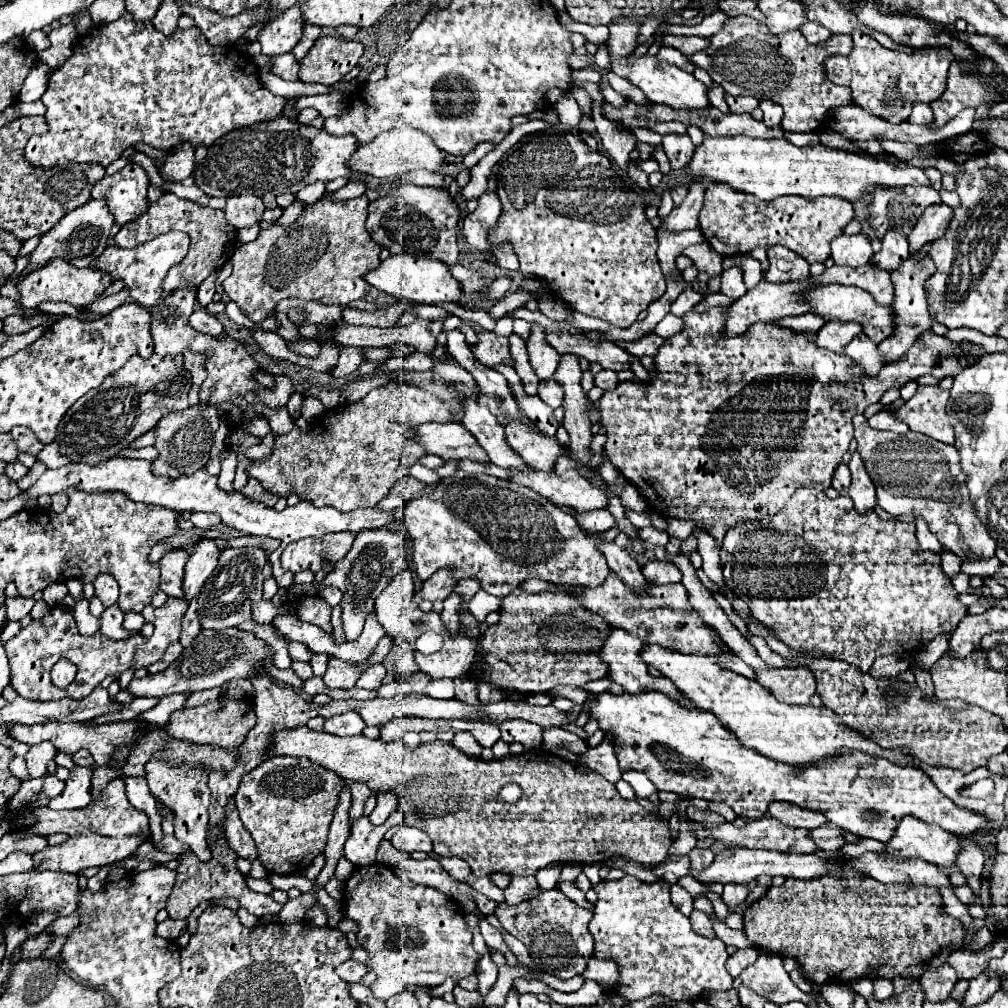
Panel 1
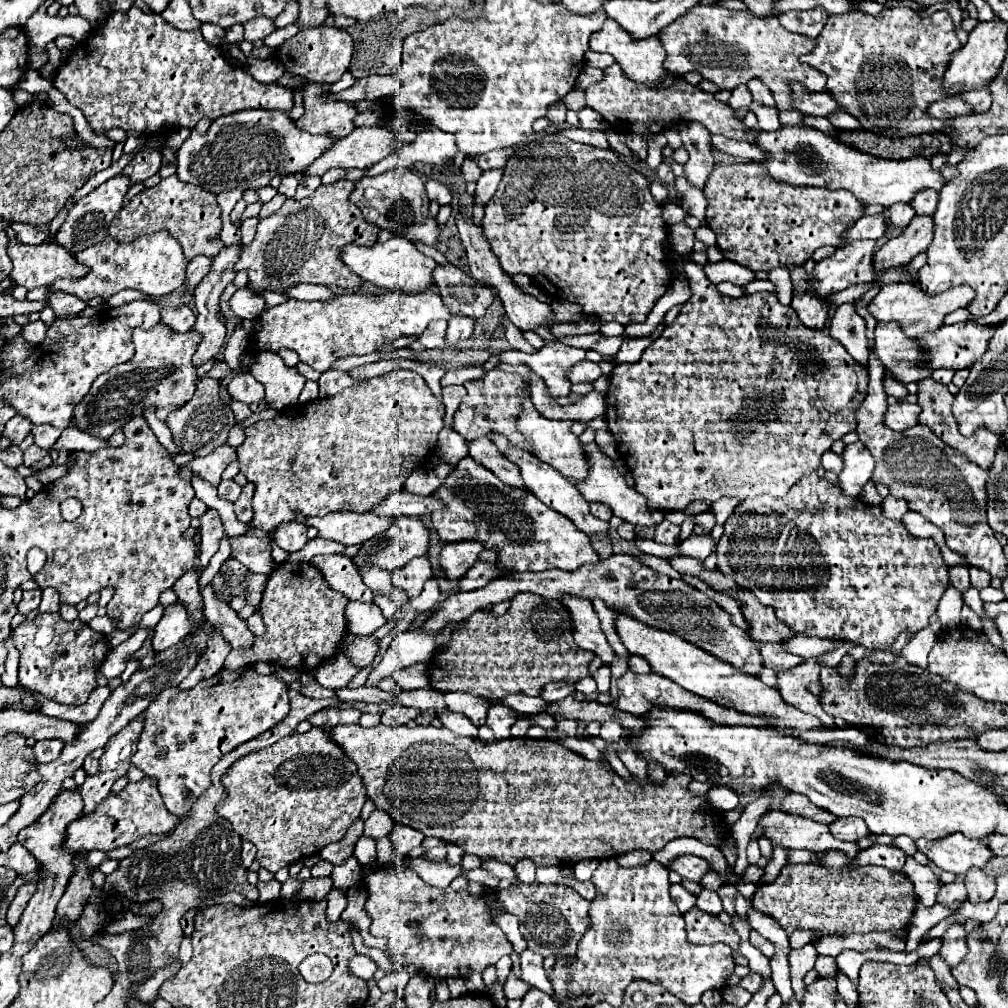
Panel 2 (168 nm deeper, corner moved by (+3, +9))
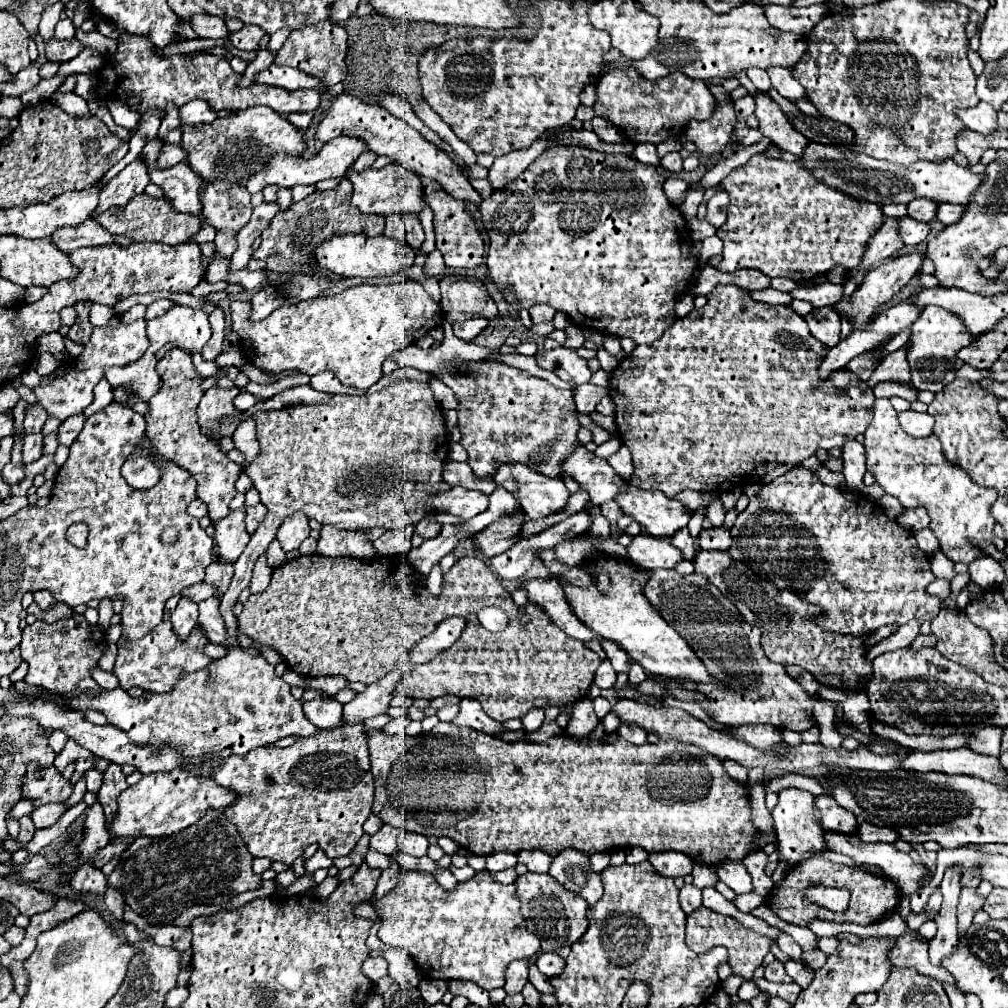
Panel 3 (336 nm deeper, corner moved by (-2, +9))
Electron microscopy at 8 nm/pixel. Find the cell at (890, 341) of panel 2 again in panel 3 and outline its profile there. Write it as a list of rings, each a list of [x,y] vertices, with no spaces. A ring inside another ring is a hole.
[[[935,305],[925,307],[921,319],[917,319],[917,323],[913,323],[911,329],[913,333],[909,337],[907,349],[907,361],[911,365],[911,383],[919,391],[929,389],[933,393],[939,393],[945,387],[945,383],[955,379],[955,371],[963,367],[963,363],[959,363],[957,359],[957,353],[963,347],[971,345],[975,335],[963,325],[963,319],[959,315]]]

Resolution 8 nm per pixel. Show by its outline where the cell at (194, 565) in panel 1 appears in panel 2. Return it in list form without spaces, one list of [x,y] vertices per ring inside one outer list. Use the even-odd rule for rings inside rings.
[[[212,509],[206,511],[206,515],[200,517],[200,527],[198,527],[198,535],[200,535],[200,545],[198,545],[198,571],[202,571],[210,557],[218,551],[220,539],[224,537],[224,529],[222,529],[222,521],[220,515]]]

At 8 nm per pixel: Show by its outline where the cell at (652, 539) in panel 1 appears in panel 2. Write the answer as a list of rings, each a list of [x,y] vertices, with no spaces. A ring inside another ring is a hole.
[[[666,519],[654,527],[654,541],[658,543],[668,543],[668,545],[678,543],[678,535],[680,535],[680,527],[672,525]]]

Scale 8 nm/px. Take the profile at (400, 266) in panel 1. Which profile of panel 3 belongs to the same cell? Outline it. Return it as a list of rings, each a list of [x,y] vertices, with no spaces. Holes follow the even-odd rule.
[[[341,233],[319,243],[313,251],[313,257],[321,271],[329,271],[341,277],[381,277],[411,267],[415,261],[415,251],[409,245],[403,245],[385,235],[367,237],[363,233]]]

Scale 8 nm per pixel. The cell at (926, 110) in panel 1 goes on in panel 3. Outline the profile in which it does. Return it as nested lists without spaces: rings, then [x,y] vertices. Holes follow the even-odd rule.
[[[979,103],[977,107],[971,109],[961,109],[957,111],[957,117],[977,133],[989,135],[997,131],[997,111],[989,107],[989,103]]]

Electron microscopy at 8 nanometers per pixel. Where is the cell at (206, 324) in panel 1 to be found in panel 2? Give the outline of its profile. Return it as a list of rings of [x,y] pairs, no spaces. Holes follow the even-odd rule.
[[[164,305],[160,309],[160,315],[162,315],[162,321],[168,323],[178,333],[190,331],[192,329],[192,323],[196,321],[196,315],[194,315],[194,311],[188,305],[182,305],[182,307]]]

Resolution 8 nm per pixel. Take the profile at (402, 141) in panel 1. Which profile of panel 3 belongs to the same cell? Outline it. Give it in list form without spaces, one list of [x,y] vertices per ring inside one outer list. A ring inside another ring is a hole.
[[[337,137],[331,139],[327,143],[321,145],[321,149],[305,159],[305,157],[291,157],[291,155],[271,155],[263,167],[263,171],[253,173],[247,181],[246,188],[249,193],[257,193],[263,191],[267,185],[277,185],[277,187],[295,187],[295,185],[313,185],[319,183],[323,179],[331,179],[331,177],[343,177],[345,171],[355,163],[355,159],[367,151],[365,143],[361,143],[361,139],[353,139],[353,137]]]

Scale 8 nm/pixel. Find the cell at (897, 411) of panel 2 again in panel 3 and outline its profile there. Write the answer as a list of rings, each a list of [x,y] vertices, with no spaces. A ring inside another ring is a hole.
[[[903,411],[903,413],[899,413],[899,423],[913,437],[929,437],[929,435],[933,435],[935,419],[929,413]]]

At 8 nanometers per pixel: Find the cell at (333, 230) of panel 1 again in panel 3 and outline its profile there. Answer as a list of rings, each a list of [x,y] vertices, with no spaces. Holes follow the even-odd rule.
[[[343,179],[339,187],[331,191],[315,191],[313,195],[305,197],[299,203],[291,203],[287,211],[279,211],[271,223],[261,233],[261,247],[253,253],[255,259],[267,261],[267,269],[275,273],[289,273],[289,271],[305,271],[305,267],[317,267],[313,263],[313,247],[331,235],[339,233],[365,233],[369,237],[381,235],[385,229],[385,217],[381,215],[365,215],[351,205],[351,189],[353,185]]]

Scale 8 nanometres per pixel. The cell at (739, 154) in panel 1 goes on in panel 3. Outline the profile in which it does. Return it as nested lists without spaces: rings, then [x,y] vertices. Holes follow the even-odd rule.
[[[809,143],[807,151],[803,153],[803,159],[799,163],[801,163],[801,167],[805,167],[813,175],[817,175],[817,179],[821,179],[831,189],[837,189],[847,195],[865,197],[867,201],[873,201],[877,205],[909,203],[919,197],[937,199],[939,203],[967,205],[985,179],[985,175],[973,173],[969,167],[961,167],[951,159],[945,163],[917,161],[911,167],[899,167],[897,163],[891,163],[891,161],[877,161],[867,155],[845,153],[839,147],[819,145],[819,143]]]

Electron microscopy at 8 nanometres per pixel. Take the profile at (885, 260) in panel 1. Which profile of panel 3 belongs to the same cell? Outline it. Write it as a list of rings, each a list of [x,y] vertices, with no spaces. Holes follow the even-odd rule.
[[[913,199],[913,201],[907,205],[907,209],[909,209],[907,215],[913,217],[913,219],[917,219],[917,221],[929,223],[929,221],[935,219],[937,207],[939,207],[939,203],[933,201],[933,199]]]

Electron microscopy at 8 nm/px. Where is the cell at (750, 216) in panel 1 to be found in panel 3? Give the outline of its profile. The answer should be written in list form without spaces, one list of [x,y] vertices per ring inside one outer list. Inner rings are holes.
[[[753,155],[743,167],[731,171],[721,181],[721,187],[729,195],[727,221],[717,229],[717,237],[723,241],[723,261],[717,269],[723,273],[749,267],[763,271],[767,277],[787,277],[801,283],[825,275],[835,265],[853,271],[861,263],[869,239],[883,225],[883,211],[877,203],[857,201],[827,187],[799,163],[771,161],[763,155]]]

